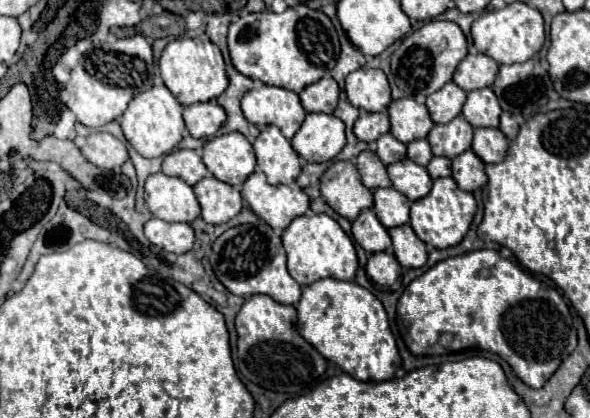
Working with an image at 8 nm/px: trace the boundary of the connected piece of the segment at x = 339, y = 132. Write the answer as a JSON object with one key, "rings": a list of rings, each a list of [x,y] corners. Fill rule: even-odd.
{"rings":[[[307,114],[291,146],[305,162],[329,162],[345,146],[345,124],[333,114]]]}

